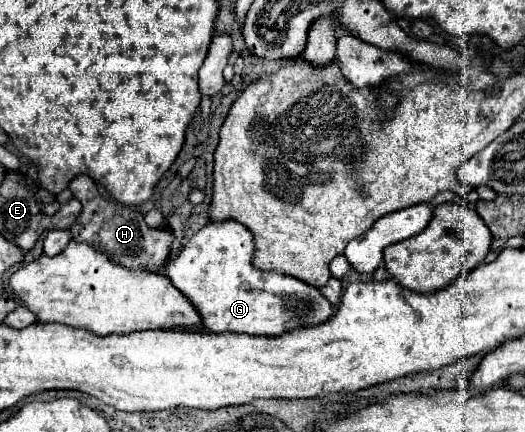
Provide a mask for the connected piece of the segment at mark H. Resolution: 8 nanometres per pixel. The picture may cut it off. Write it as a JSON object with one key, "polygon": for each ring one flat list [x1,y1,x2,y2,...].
{"polygon":[[79,174,71,180,69,190,73,196,81,202,83,210,77,216,77,222,69,226,71,240,85,242,89,246,95,246,95,250,101,250,105,256,109,256,115,264,125,266,129,270,145,270,145,272,159,272,169,258,171,246,175,242,175,236,171,230,163,228,149,228,143,220,143,214,137,208,129,208,123,204,115,204,99,194,95,190,95,182]]}

